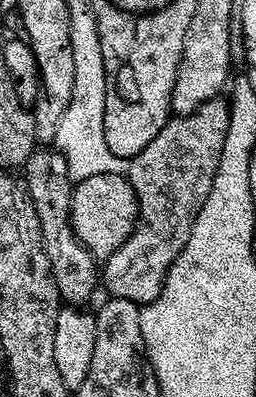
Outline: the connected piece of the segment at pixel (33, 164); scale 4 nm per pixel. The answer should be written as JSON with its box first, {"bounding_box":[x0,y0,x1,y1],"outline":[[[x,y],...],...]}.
{"bounding_box":[22,148,98,308],"outline":[[[40,148],[31,154],[22,167],[22,178],[30,200],[34,204],[40,225],[40,237],[48,267],[60,293],[61,303],[72,308],[84,308],[98,286],[98,262],[91,251],[80,242],[72,227],[72,191],[74,183],[68,177],[66,160],[55,148]]]}

